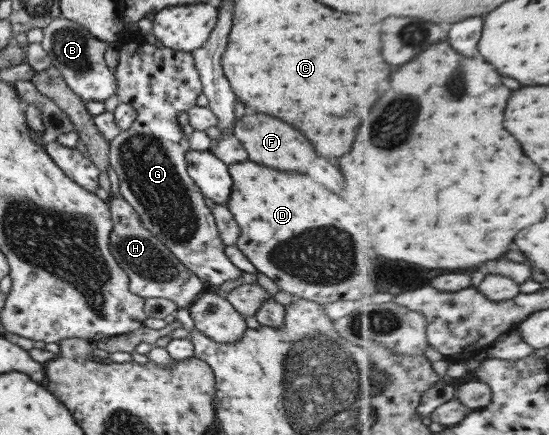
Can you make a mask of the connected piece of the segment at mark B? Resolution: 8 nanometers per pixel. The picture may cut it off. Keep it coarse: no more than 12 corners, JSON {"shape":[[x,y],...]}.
{"shape":[[60,16],[40,46],[68,89],[104,102],[116,80],[107,43]]}

